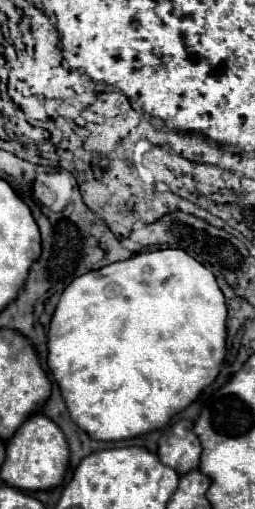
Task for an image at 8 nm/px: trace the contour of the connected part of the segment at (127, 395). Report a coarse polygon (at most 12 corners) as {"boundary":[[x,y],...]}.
{"boundary":[[181,249],[77,277],[47,365],[97,441],[215,381],[227,307]]}

